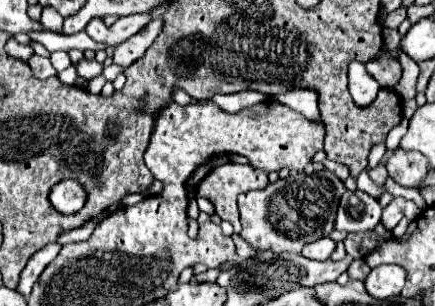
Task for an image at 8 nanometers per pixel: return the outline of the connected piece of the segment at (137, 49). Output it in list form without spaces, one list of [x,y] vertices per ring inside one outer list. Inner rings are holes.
[[[155,18],[143,30],[139,30],[135,36],[131,36],[129,40],[125,40],[123,44],[119,44],[115,48],[113,62],[119,66],[133,64],[135,60],[139,60],[145,54],[145,50],[153,44],[153,40],[157,38],[159,32],[161,32],[161,18]]]

